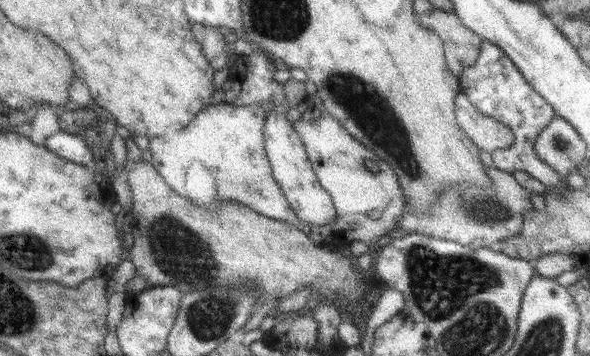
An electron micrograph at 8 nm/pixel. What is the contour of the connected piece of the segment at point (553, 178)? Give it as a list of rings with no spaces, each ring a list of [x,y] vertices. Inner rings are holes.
[[[483,40],[476,61],[458,76],[458,83],[460,91],[477,111],[509,127],[514,136],[513,144],[509,148],[490,152],[494,165],[503,172],[527,172],[545,186],[557,186],[560,179],[558,173],[539,160],[533,152],[533,141],[556,115],[555,111],[534,88],[531,88],[509,57],[494,44]]]

